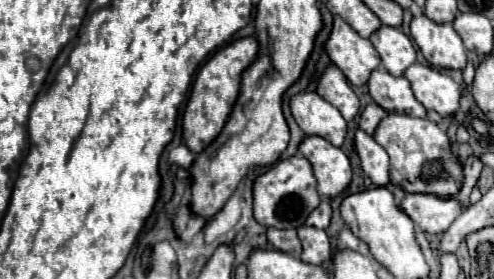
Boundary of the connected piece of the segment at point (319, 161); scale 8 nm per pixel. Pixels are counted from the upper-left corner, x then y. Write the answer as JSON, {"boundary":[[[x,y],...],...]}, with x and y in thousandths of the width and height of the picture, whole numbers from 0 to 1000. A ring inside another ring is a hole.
{"boundary":[[[617,491],[605,520],[605,548],[634,591],[650,706],[682,706],[706,670],[715,613],[702,556],[686,527],[674,527],[650,491]]]}

